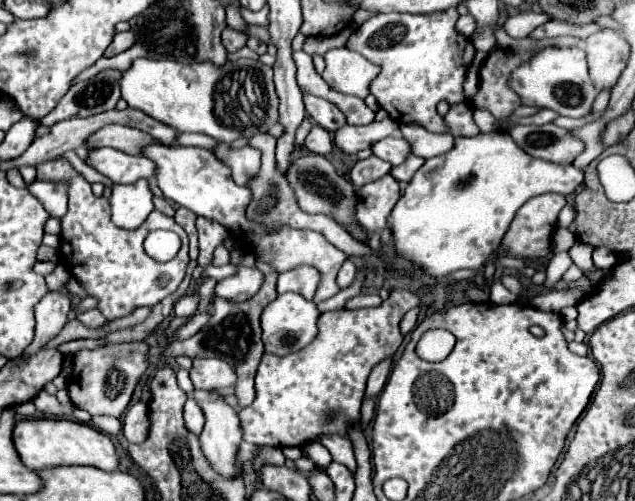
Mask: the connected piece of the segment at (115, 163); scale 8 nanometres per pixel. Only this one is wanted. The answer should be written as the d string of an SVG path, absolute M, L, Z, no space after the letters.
M97 148L97 150L91 150L89 152L89 158L87 158L87 164L93 166L95 170L99 170L101 174L105 174L111 182L115 184L133 184L141 178L153 178L155 176L155 162L145 158L145 156L131 156L131 154L125 154L121 150L115 150L115 148Z

